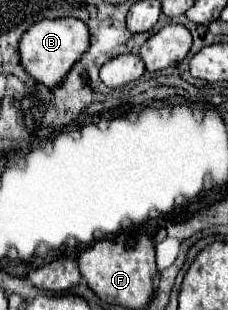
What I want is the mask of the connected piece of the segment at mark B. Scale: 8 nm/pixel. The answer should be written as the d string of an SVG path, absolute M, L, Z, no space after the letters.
M52 19L32 25L20 39L20 63L26 73L46 87L56 87L70 67L82 57L90 45L90 35L86 23L80 19Z

